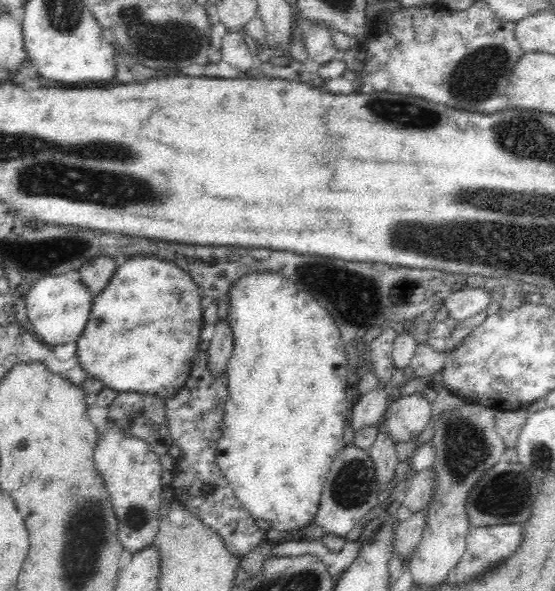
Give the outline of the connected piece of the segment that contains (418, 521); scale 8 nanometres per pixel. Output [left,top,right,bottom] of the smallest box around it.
[395,508,427,565]

